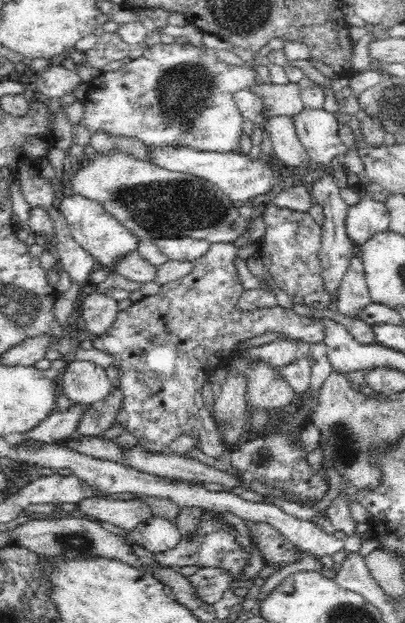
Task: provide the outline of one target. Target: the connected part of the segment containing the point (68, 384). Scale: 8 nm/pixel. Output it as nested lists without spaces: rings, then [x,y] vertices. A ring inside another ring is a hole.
[[[68,358],[58,385],[59,392],[64,393],[68,400],[85,406],[104,400],[112,389],[104,367],[75,358]]]

